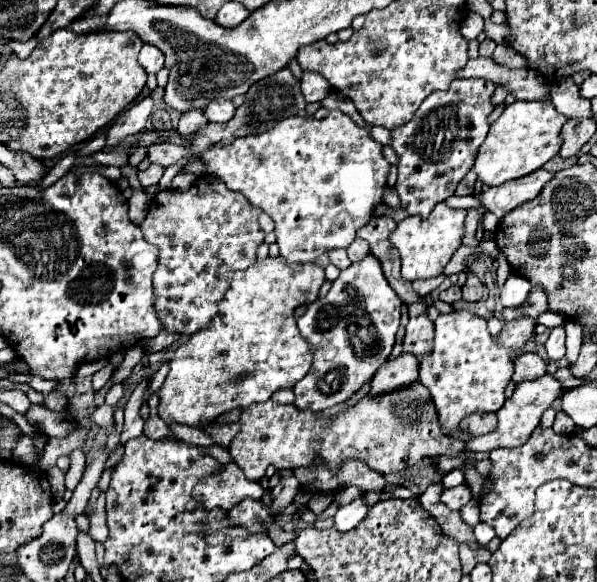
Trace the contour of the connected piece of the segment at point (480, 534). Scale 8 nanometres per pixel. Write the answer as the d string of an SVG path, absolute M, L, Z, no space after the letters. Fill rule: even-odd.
M480 522L473 528L474 535L476 537L477 542L479 545L484 546L488 542L490 542L495 537L494 529L485 524Z

